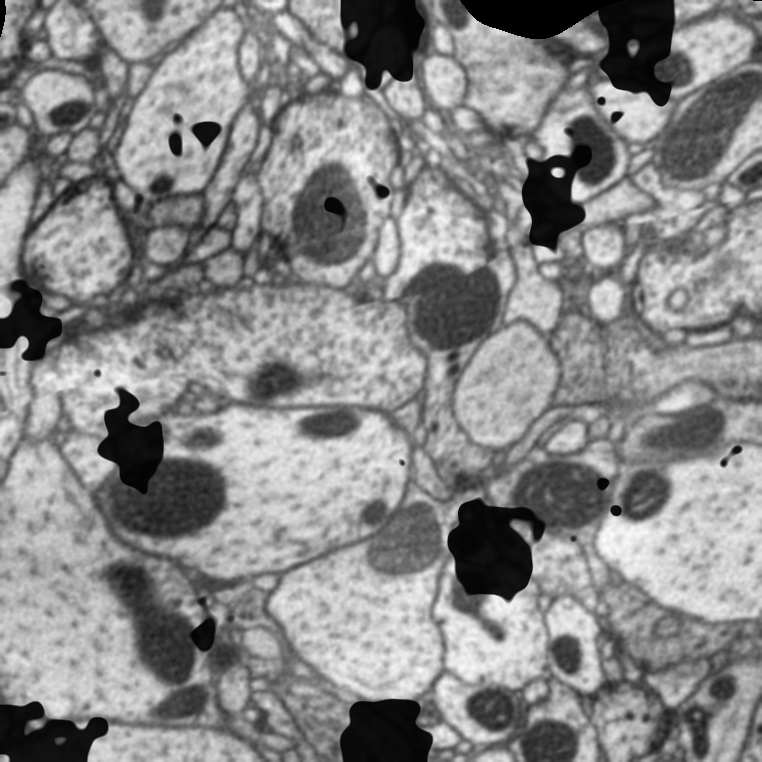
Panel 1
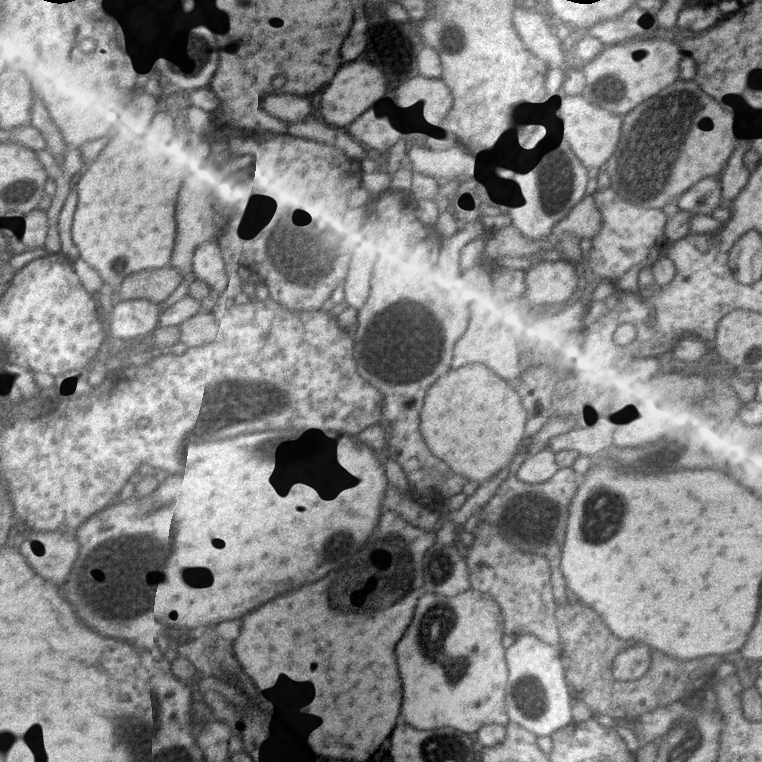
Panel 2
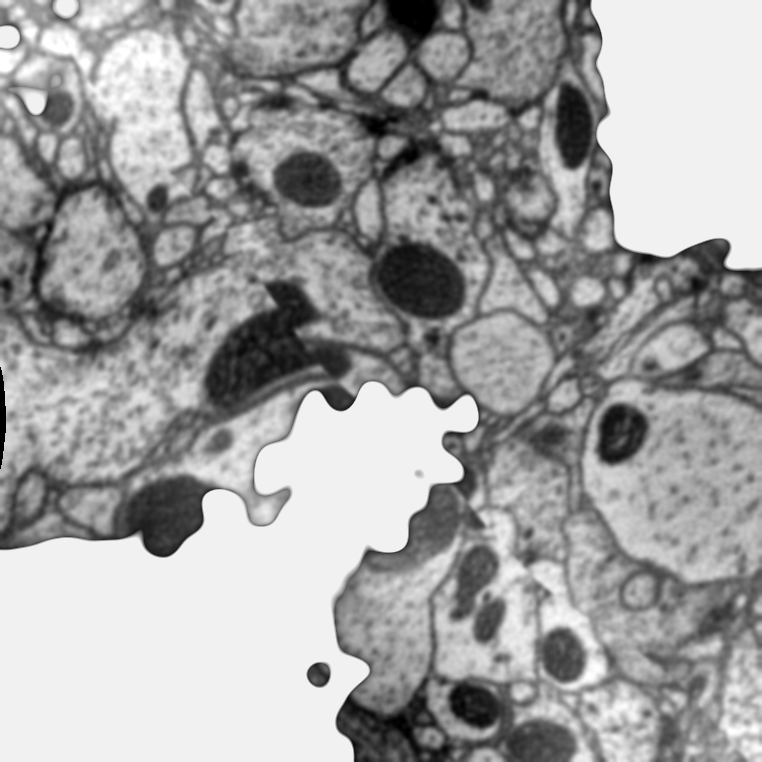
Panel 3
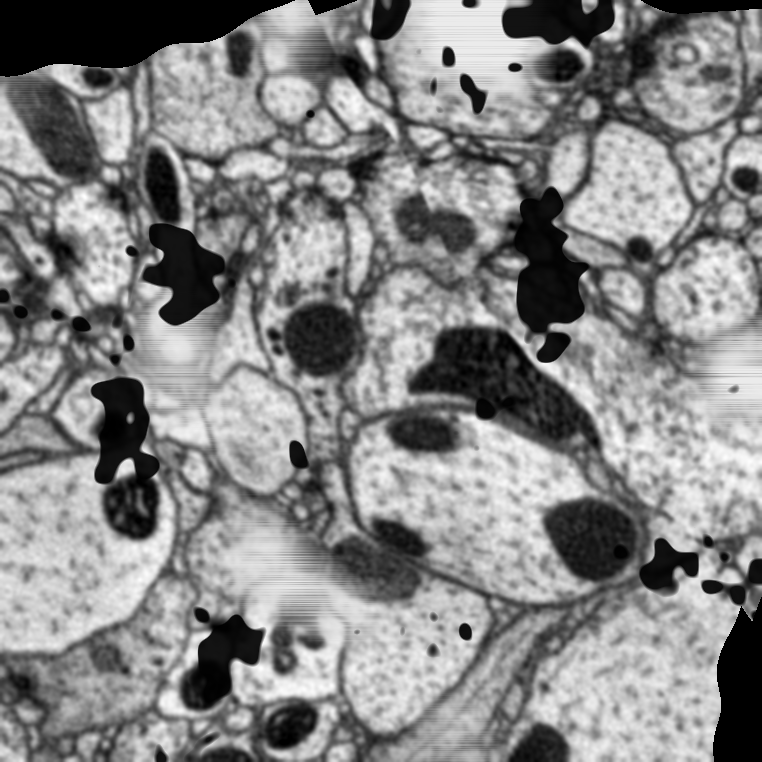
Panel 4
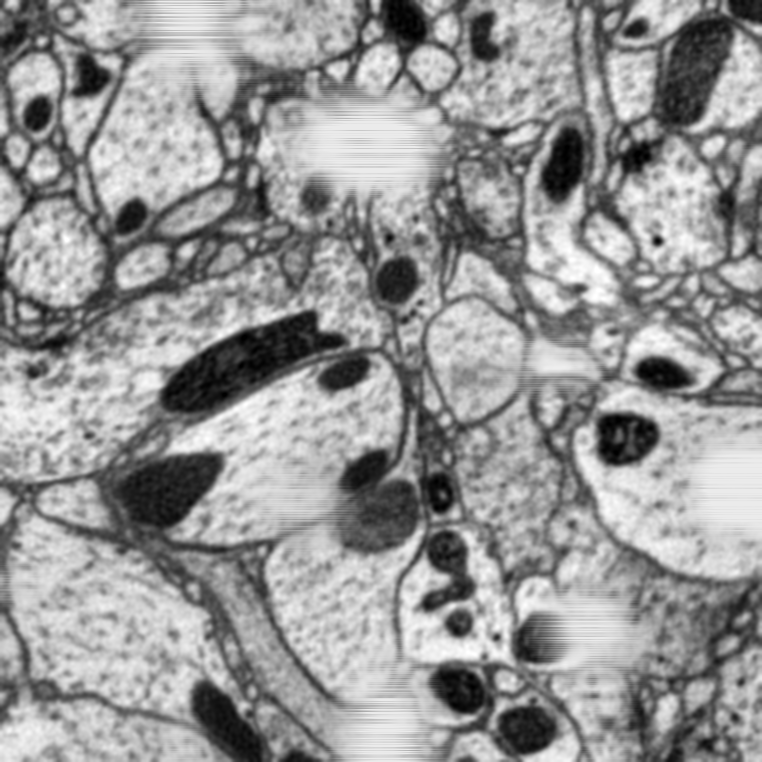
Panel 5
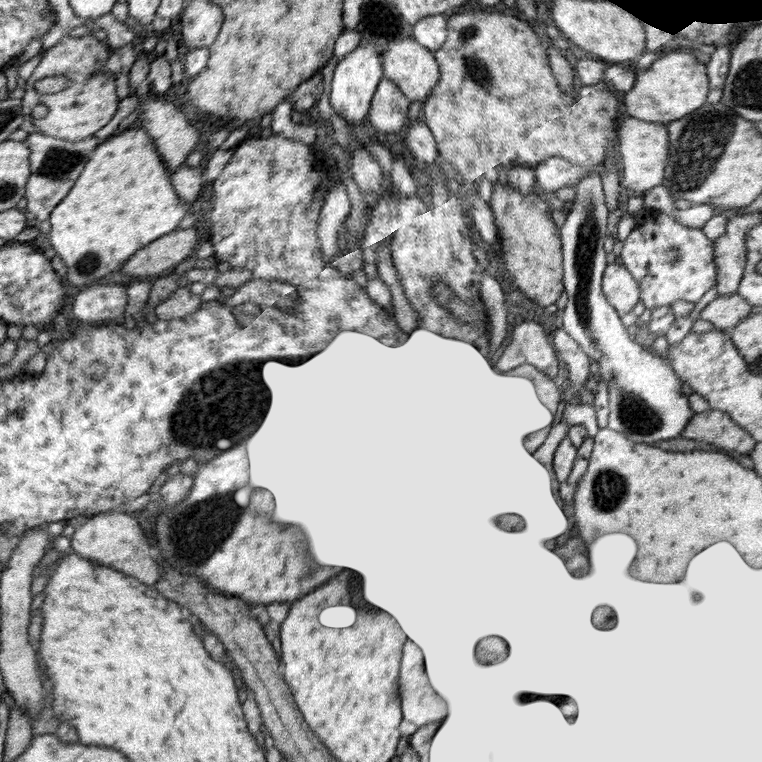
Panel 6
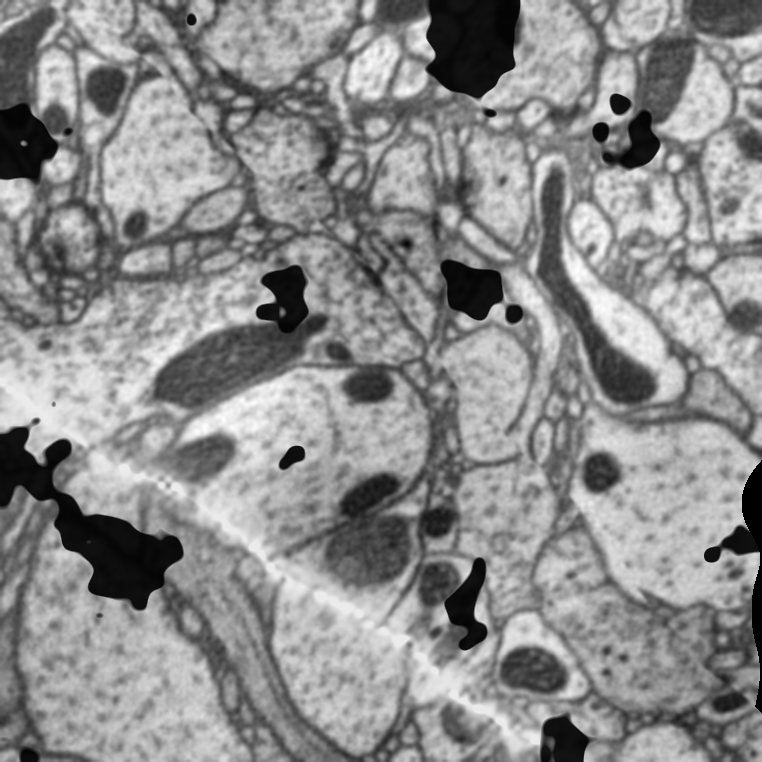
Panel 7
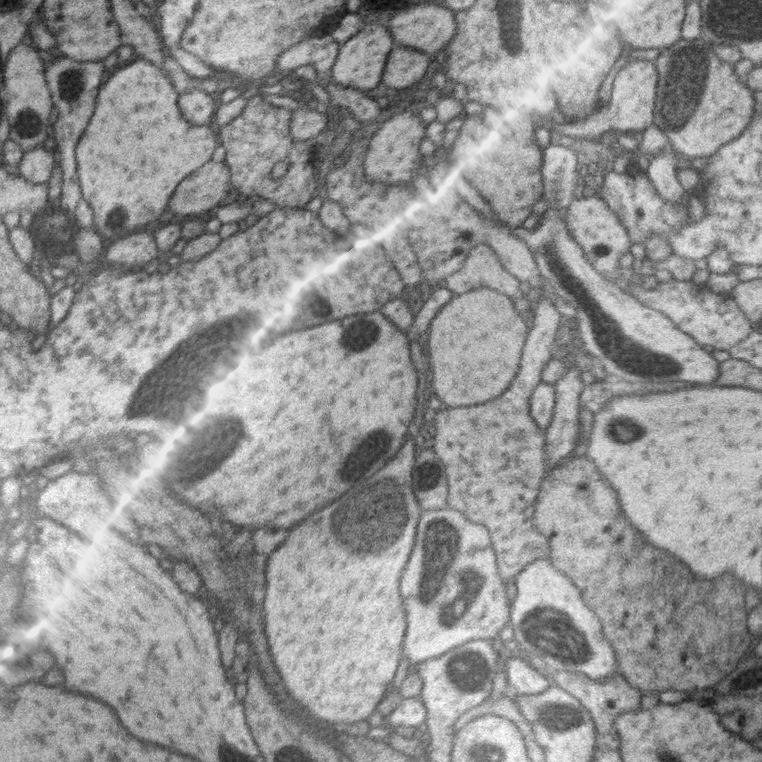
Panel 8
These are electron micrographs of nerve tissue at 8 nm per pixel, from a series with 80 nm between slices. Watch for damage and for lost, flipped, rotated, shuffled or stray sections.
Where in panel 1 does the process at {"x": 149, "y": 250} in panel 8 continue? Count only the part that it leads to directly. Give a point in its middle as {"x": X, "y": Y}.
{"x": 165, "y": 245}

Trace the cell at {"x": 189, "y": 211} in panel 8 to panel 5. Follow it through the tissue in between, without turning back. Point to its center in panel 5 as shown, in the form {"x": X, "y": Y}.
{"x": 189, "y": 218}

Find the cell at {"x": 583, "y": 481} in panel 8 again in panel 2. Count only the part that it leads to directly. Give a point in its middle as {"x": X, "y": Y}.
{"x": 588, "y": 646}

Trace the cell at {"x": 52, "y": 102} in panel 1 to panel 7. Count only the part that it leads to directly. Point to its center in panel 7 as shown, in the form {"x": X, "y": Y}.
{"x": 57, "y": 105}

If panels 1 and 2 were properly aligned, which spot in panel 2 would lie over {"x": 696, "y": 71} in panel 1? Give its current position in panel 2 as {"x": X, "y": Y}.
{"x": 631, "y": 89}

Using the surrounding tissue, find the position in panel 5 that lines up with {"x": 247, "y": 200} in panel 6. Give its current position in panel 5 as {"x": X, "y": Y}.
{"x": 289, "y": 153}

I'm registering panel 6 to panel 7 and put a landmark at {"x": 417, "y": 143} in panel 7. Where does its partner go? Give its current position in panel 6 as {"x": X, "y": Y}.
{"x": 406, "y": 201}

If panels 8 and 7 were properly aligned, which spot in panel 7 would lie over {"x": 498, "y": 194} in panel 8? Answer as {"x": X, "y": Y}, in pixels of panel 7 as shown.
{"x": 495, "y": 222}

